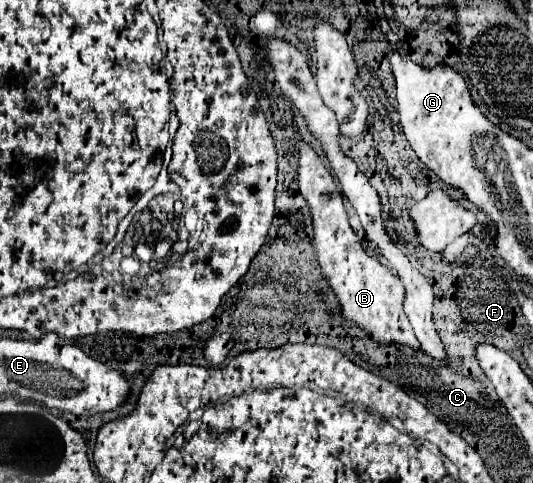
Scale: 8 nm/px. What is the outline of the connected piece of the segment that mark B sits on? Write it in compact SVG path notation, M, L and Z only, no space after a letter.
M295 134L295 140L297 140L297 154L299 154L297 186L303 198L307 200L311 212L313 230L315 230L313 250L321 266L321 274L323 278L327 278L329 288L335 294L335 300L341 308L341 316L347 322L363 328L369 334L369 338L379 344L401 344L413 350L421 350L413 334L413 328L409 324L409 318L403 310L405 288L401 280L379 260L365 254L359 236L349 226L347 212L343 206L343 196L331 172L323 166L317 152L299 138L299 134Z

